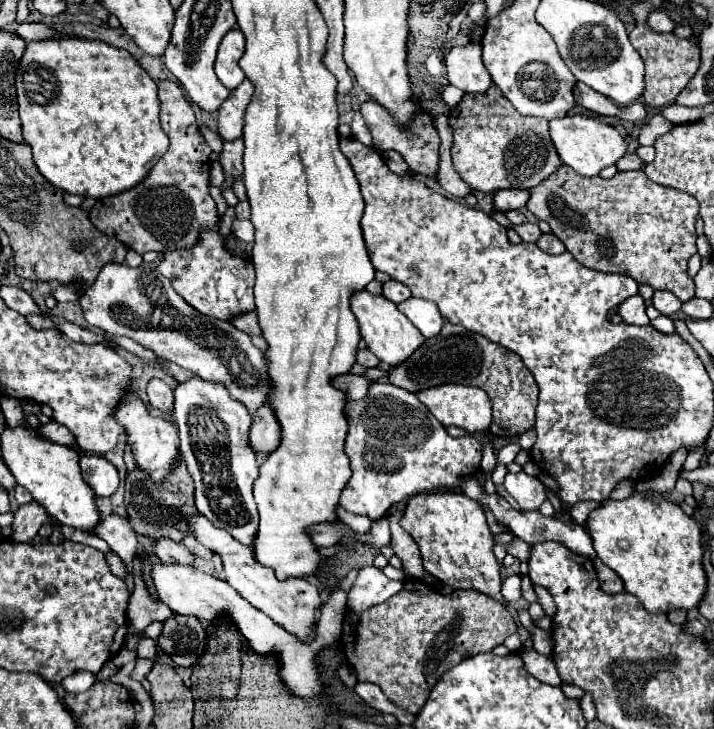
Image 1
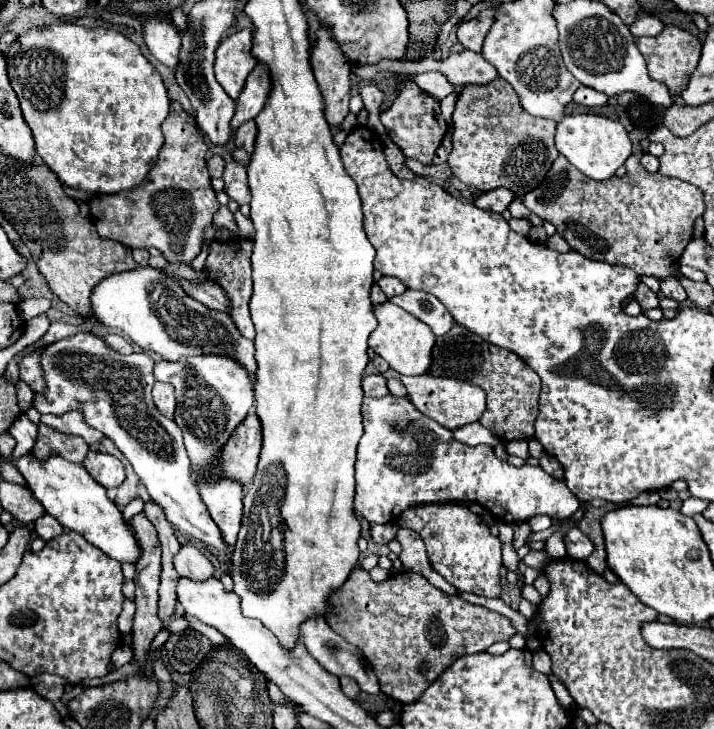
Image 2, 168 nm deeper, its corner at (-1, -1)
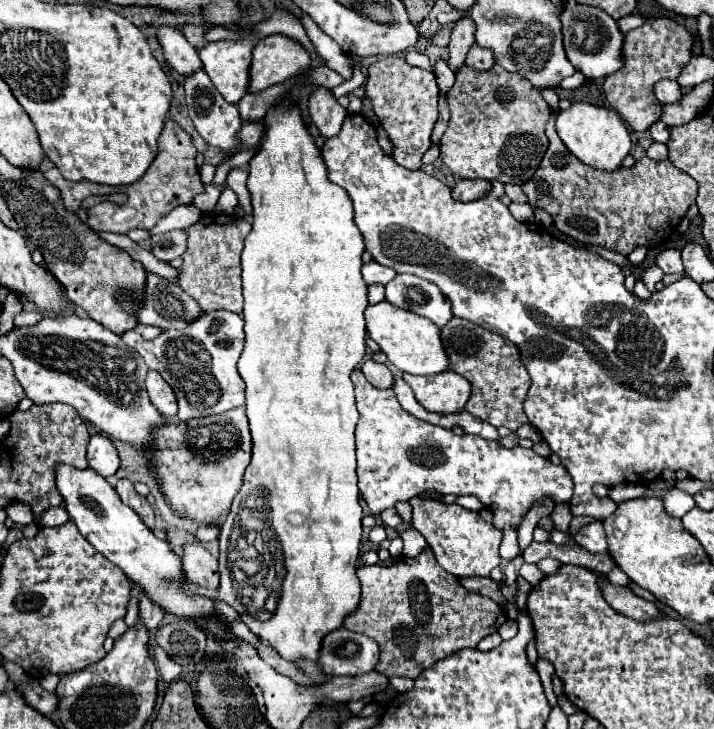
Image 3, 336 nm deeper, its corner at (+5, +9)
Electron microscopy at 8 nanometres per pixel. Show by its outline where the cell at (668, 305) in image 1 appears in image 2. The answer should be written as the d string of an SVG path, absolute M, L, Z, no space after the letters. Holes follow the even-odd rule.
M665 278L665 280L661 282L661 292L663 292L663 296L673 298L673 300L679 302L679 304L683 304L683 302L687 300L683 286L681 286L675 278Z

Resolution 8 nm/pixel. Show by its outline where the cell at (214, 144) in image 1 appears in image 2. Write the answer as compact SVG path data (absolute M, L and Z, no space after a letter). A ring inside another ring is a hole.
M229 152L221 154L221 158L225 160L225 172L223 172L225 192L227 192L229 198L235 200L237 204L249 204L249 202L251 202L251 194L249 194L249 186L247 186L245 166L239 164L239 162L233 158L233 154L229 154Z

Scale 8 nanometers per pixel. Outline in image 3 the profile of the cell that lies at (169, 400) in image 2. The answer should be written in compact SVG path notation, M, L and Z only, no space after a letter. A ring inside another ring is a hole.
M149 370L147 380L145 380L145 386L147 386L147 394L149 394L153 406L165 418L171 418L173 420L177 416L177 398L173 394L173 388L155 370Z

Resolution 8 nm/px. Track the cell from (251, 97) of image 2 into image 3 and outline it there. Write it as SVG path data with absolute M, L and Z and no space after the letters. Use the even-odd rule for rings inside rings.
M271 34L259 38L253 48L251 84L249 92L265 90L277 82L283 82L307 66L311 66L311 54L301 42L283 34Z

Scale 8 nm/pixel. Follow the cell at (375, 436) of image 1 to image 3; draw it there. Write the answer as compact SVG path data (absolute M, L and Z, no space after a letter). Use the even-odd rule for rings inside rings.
M355 370L351 374L351 380L355 384L355 400L359 410L359 422L357 422L357 476L359 476L359 492L361 498L365 498L367 506L373 514L383 512L389 506L395 506L399 500L409 500L413 496L419 496L423 492L437 492L437 494L473 494L485 504L493 514L493 526L503 532L501 542L501 558L513 560L521 554L519 542L517 542L517 528L529 508L537 502L537 498L553 498L557 502L569 502L573 495L573 482L567 470L563 466L555 466L551 460L537 456L533 450L515 446L505 448L495 440L485 440L481 436L471 434L453 434L453 430L445 430L441 426L433 426L429 422L417 420L409 412L405 412L395 398L393 390L379 390L367 382L361 370Z

